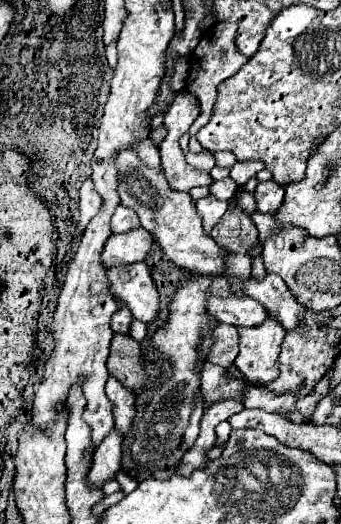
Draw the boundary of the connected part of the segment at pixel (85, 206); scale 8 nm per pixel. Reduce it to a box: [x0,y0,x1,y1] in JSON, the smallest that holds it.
[79,180,101,232]

